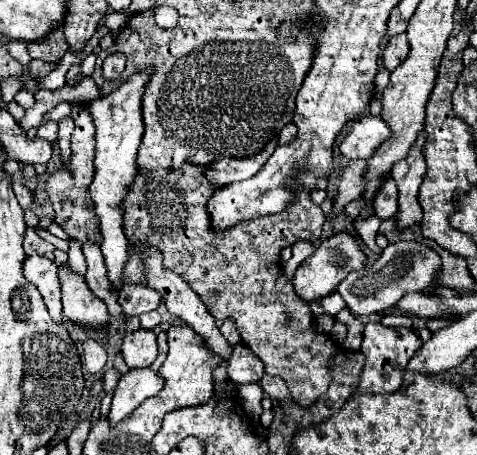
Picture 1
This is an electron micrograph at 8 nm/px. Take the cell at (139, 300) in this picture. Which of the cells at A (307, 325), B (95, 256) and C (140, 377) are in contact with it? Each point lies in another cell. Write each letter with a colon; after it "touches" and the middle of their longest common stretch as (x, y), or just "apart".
A: touches (133, 284)
B: touches (119, 302)
C: apart

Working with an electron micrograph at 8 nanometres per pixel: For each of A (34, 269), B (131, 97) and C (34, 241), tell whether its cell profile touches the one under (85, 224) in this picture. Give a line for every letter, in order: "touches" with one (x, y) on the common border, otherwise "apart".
A: apart
B: touches (93, 175)
C: apart

